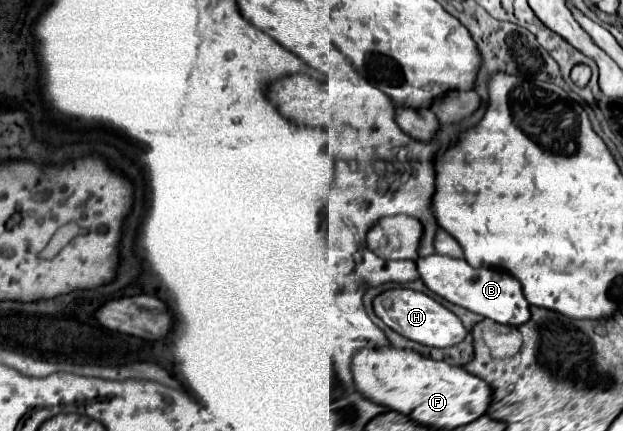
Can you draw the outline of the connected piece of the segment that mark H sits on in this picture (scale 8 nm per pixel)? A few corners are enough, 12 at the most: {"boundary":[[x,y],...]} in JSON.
{"boundary":[[423,292],[375,296],[375,314],[401,336],[449,348],[461,320]]}

